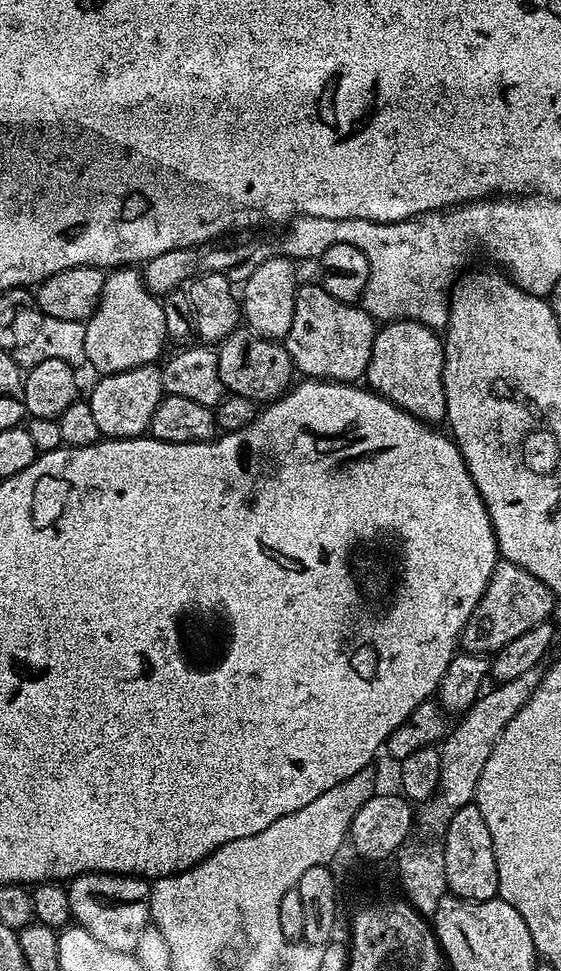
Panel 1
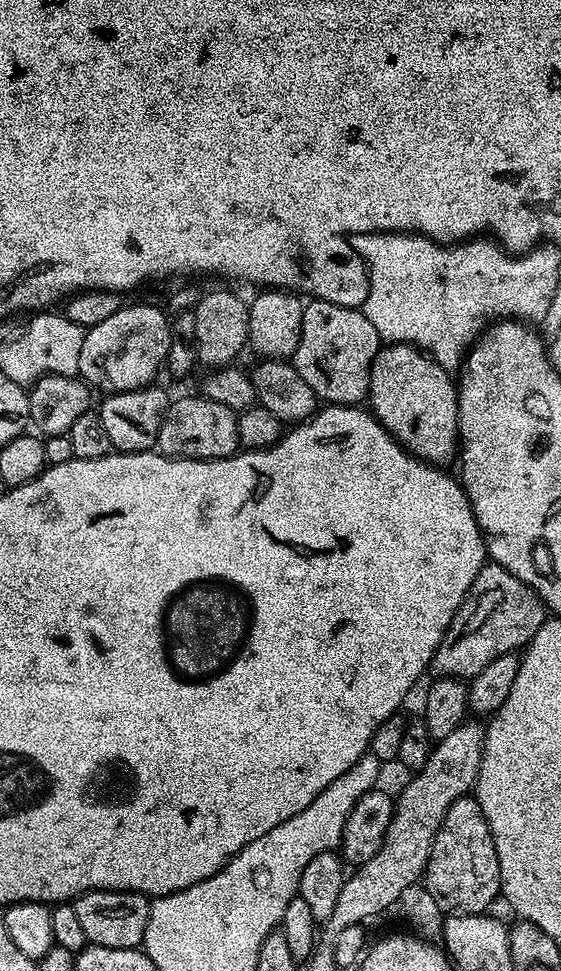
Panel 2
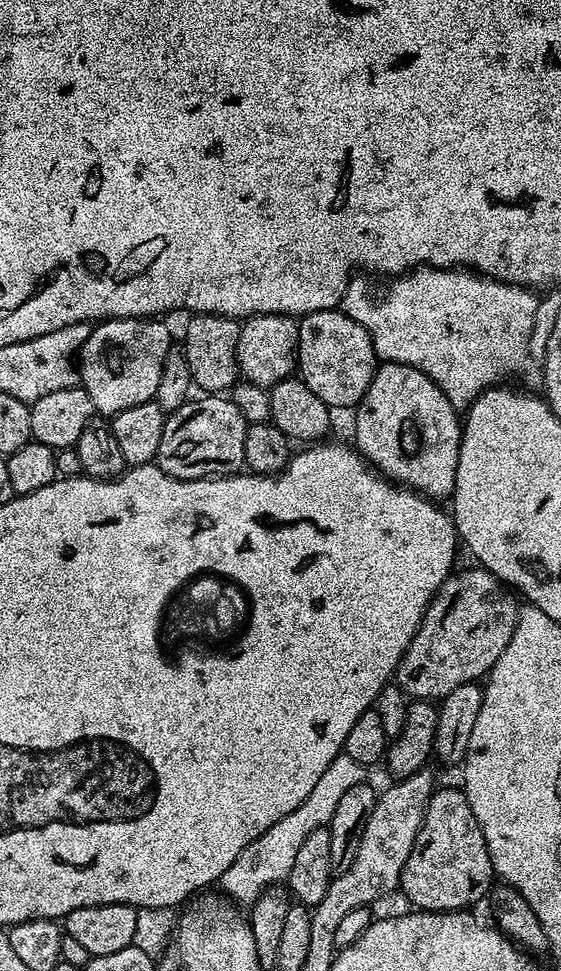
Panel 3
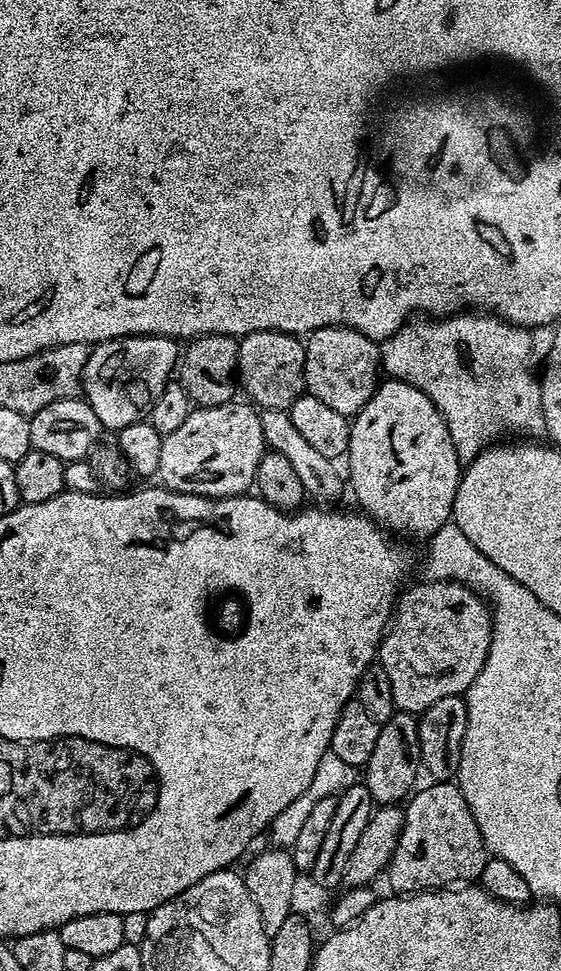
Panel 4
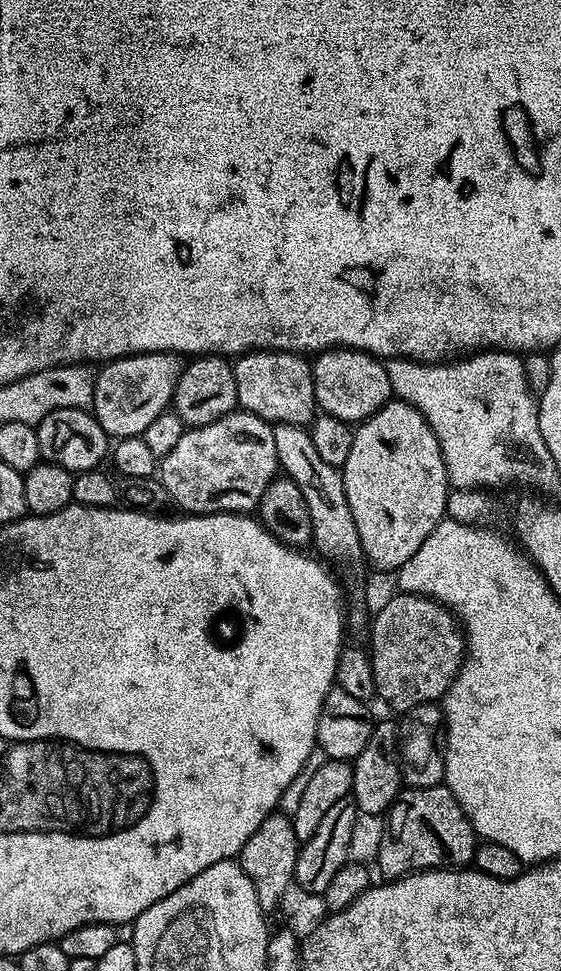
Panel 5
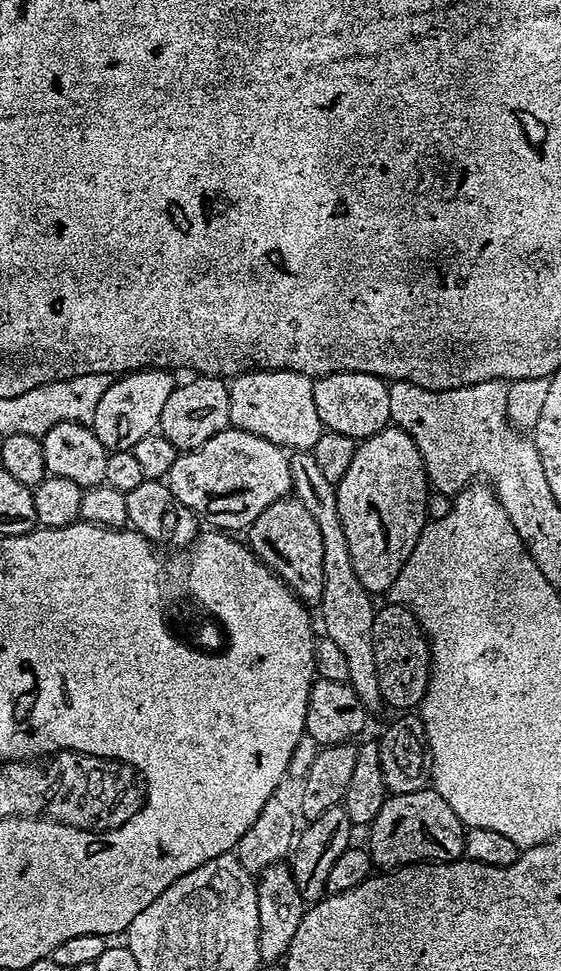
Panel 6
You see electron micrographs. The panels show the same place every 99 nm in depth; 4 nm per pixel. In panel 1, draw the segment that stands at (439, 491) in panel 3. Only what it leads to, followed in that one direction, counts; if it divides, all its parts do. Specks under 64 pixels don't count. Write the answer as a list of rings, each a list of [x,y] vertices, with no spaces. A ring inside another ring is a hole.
[[[390,320],[377,331],[374,350],[370,350],[366,384],[391,404],[425,422],[443,421],[448,411],[442,373],[444,341],[433,329],[416,320]]]

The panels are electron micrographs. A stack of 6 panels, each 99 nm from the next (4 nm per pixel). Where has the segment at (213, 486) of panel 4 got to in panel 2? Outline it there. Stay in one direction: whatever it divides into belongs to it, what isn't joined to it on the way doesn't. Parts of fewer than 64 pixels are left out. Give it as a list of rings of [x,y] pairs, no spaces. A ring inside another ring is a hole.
[[[203,394],[173,399],[158,430],[156,448],[161,456],[172,456],[175,460],[221,460],[235,456],[241,447],[237,419],[237,413],[222,406],[222,402],[206,399]]]

